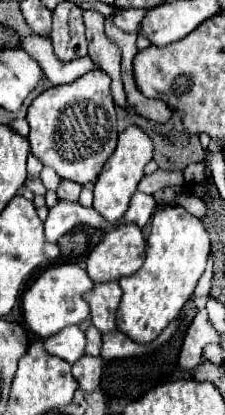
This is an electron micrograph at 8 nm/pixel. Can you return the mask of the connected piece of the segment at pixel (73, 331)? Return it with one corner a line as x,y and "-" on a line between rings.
72,325
72,327
66,327
62,331
58,331
56,335
50,335
50,337
38,337
42,343
44,343
44,349
50,353
50,355
56,355
68,363
76,363
78,357
84,355
84,345
86,345
86,337
84,333
80,331
78,325

